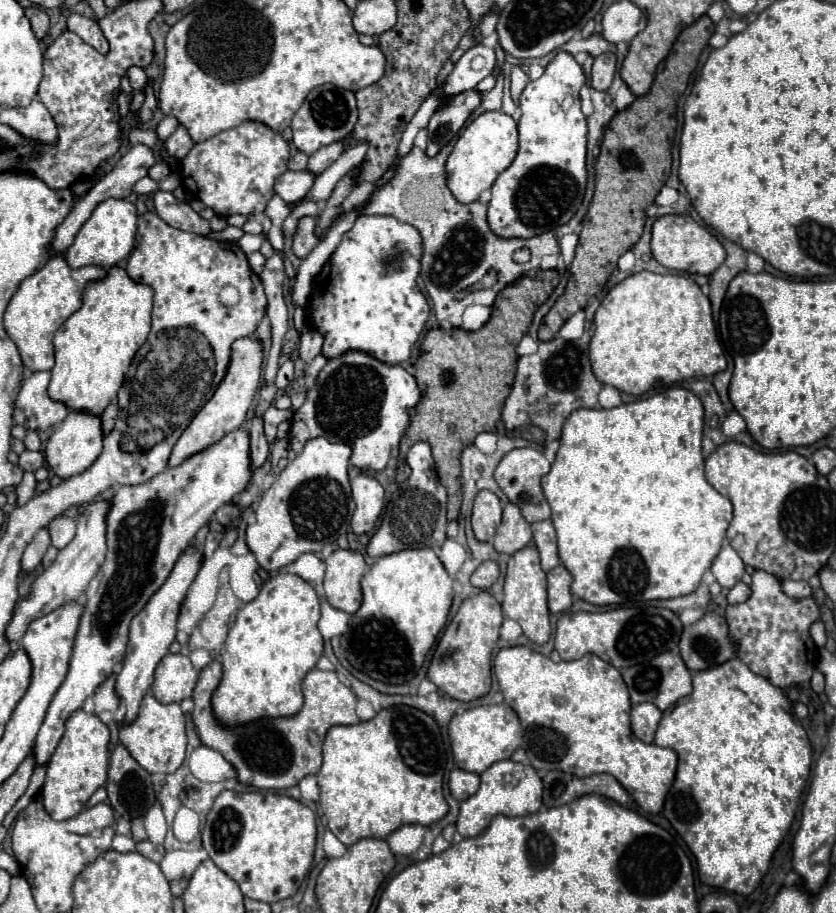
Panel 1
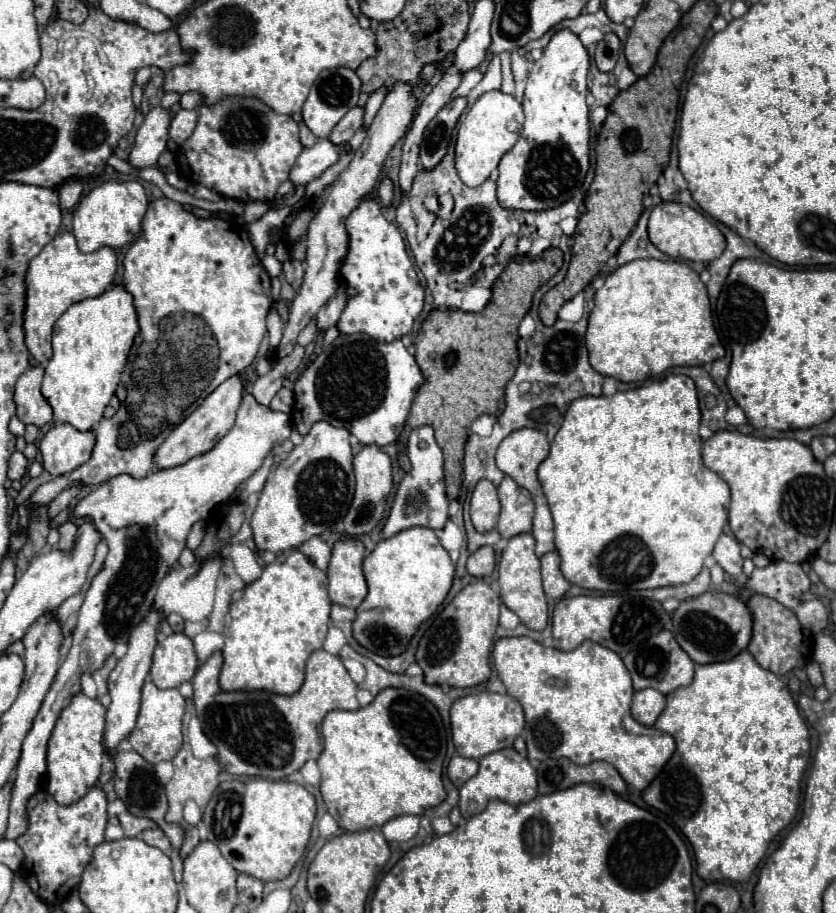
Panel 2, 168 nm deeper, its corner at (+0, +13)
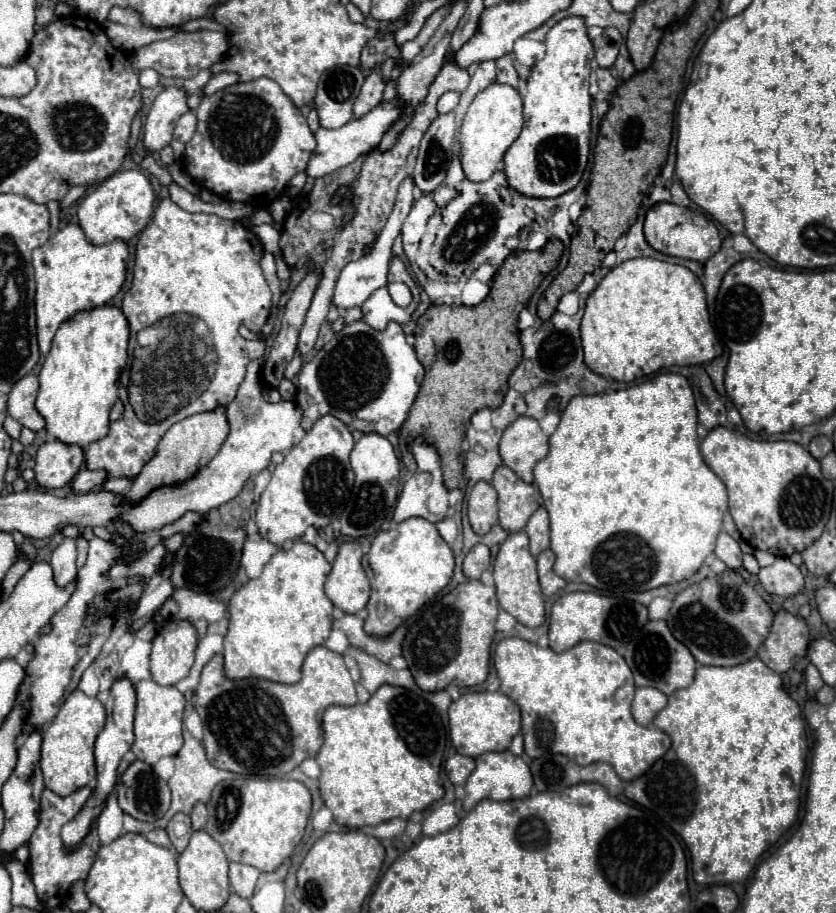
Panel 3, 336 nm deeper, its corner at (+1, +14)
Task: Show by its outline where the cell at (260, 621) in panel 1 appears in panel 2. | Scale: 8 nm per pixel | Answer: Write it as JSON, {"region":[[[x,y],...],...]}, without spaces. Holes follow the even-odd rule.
{"region":[[[301,551],[279,553],[277,559],[265,567],[263,575],[245,587],[243,597],[231,605],[231,623],[225,631],[223,669],[219,685],[223,691],[253,691],[267,689],[279,695],[293,695],[301,689],[305,677],[307,657],[323,647],[329,629],[331,599],[327,595],[327,575],[319,571]]]}

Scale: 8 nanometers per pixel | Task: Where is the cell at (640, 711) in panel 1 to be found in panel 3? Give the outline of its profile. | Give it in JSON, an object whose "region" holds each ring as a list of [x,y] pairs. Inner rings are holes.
{"region":[[[638,688],[632,700],[632,716],[638,724],[652,724],[654,716],[666,706],[666,694],[658,688]]]}

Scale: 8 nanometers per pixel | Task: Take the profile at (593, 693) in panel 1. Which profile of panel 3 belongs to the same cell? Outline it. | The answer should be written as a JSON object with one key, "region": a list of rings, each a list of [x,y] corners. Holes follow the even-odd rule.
{"region":[[[504,638],[498,642],[494,652],[494,668],[500,678],[500,690],[520,706],[524,754],[530,758],[540,758],[550,752],[564,754],[580,766],[606,762],[614,766],[622,780],[630,782],[642,776],[670,748],[668,734],[654,726],[640,726],[634,722],[630,714],[630,702],[636,692],[632,670],[610,646],[598,642],[580,642],[574,648],[556,654],[550,648],[540,648],[522,638]]]}

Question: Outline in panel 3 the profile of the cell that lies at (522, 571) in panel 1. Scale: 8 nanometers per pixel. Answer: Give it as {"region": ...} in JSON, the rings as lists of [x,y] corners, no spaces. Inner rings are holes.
{"region":[[[522,530],[508,534],[508,538],[500,544],[500,550],[492,566],[492,574],[498,590],[498,602],[508,614],[512,614],[520,624],[528,628],[536,628],[544,624],[546,612],[544,612],[544,596],[536,574],[536,558],[530,554],[528,536]]]}

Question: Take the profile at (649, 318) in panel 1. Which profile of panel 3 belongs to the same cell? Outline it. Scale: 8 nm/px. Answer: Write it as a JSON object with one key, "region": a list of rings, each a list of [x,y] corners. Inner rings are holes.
{"region":[[[634,258],[614,266],[594,292],[586,300],[586,310],[580,324],[584,364],[600,374],[616,381],[632,382],[642,374],[651,376],[671,366],[702,365],[722,354],[710,322],[706,292],[699,278],[686,266],[654,258]]]}

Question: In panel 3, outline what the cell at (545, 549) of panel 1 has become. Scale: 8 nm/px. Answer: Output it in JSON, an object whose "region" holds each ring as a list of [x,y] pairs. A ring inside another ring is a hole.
{"region":[[[538,508],[526,524],[526,534],[530,538],[530,552],[538,556],[542,550],[550,546],[550,528],[548,528],[548,512],[546,508]]]}

